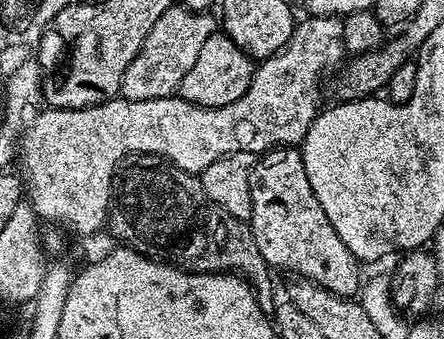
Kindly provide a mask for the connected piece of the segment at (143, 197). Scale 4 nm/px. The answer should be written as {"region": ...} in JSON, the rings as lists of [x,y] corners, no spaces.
{"region":[[[137,154],[121,163],[112,185],[110,228],[111,224],[116,242],[165,264],[174,264],[185,272],[219,274],[225,270],[235,270],[252,285],[261,308],[268,310],[273,307],[273,273],[254,242],[251,227],[245,221],[234,218],[234,214],[226,214],[222,206],[210,202],[210,198],[206,198],[206,190],[202,190],[199,179],[193,173],[174,166],[164,157]]]}

